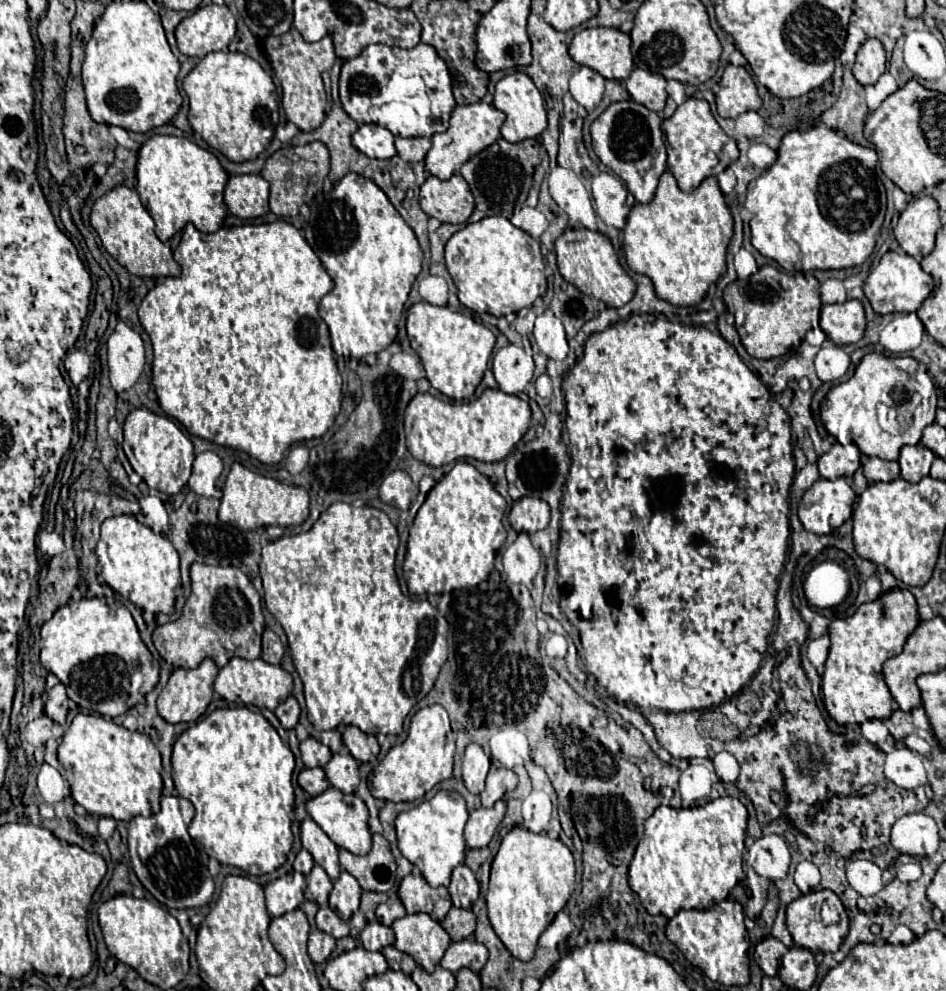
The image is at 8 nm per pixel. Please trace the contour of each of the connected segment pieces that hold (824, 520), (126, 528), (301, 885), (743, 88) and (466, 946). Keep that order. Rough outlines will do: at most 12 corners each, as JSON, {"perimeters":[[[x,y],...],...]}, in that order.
{"perimeters":[[[819,479],[799,501],[807,531],[827,535],[851,517],[855,491]],[[133,515],[95,549],[105,583],[143,611],[175,611],[179,555]],[[301,873],[265,885],[271,917],[297,909],[305,897]],[[727,65],[717,113],[735,119],[757,111],[761,97],[745,67]],[[473,937],[449,945],[441,967],[479,973],[487,961],[485,945]]]}

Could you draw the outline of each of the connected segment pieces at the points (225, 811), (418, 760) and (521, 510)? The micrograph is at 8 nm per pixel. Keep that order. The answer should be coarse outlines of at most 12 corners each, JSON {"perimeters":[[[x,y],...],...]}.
{"perimeters":[[[261,713],[175,741],[189,835],[273,873],[293,845],[295,757]],[[441,705],[413,715],[375,767],[371,793],[419,801],[452,777],[455,735]],[[541,497],[513,503],[509,523],[535,533],[549,525],[549,505]]]}

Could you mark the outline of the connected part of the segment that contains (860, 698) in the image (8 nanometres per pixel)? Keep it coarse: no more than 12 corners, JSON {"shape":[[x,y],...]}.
{"shape":[[891,589],[829,625],[821,681],[839,725],[889,719],[883,663],[919,623]]}

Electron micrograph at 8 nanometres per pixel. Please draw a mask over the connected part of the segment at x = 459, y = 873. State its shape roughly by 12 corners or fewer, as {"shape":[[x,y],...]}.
{"shape":[[467,865],[453,869],[449,895],[455,907],[469,909],[479,883]]}

